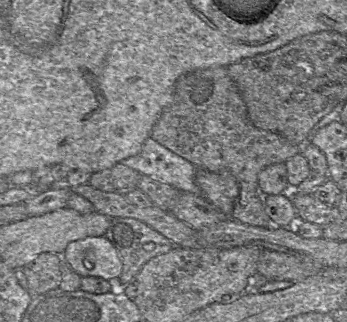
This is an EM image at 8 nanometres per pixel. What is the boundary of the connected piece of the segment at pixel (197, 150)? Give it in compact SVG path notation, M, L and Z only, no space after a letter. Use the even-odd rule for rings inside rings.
M227 67L193 70L182 75L175 84L170 104L153 126L150 138L191 162L197 169L232 174L239 184L240 192L230 218L258 227L272 225L265 211L265 195L259 189L259 173L269 165L285 163L302 153L300 146L292 144L280 134L261 130L252 123L237 85L227 74Z

